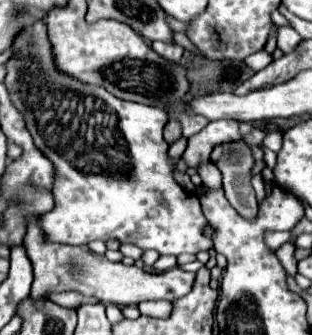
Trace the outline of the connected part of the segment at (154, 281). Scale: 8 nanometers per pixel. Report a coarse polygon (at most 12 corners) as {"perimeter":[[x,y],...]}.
{"perimeter":[[36,238],[32,300],[80,292],[104,304],[176,302],[194,286],[182,268],[146,272],[84,246]]}

